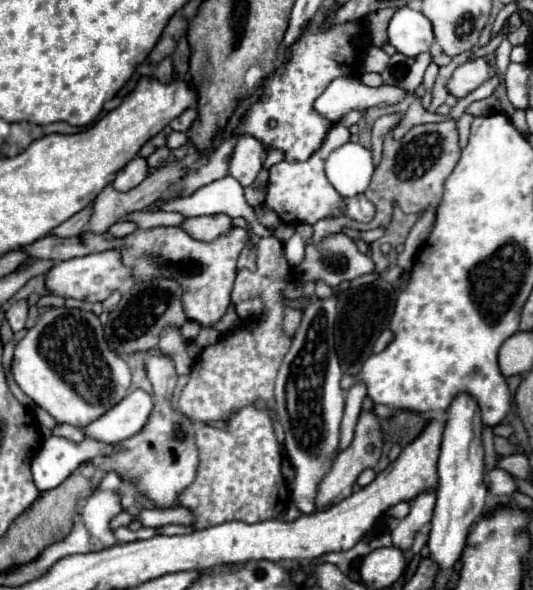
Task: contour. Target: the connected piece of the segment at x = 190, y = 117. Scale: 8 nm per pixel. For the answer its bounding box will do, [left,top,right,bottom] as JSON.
[170,107,196,131]

